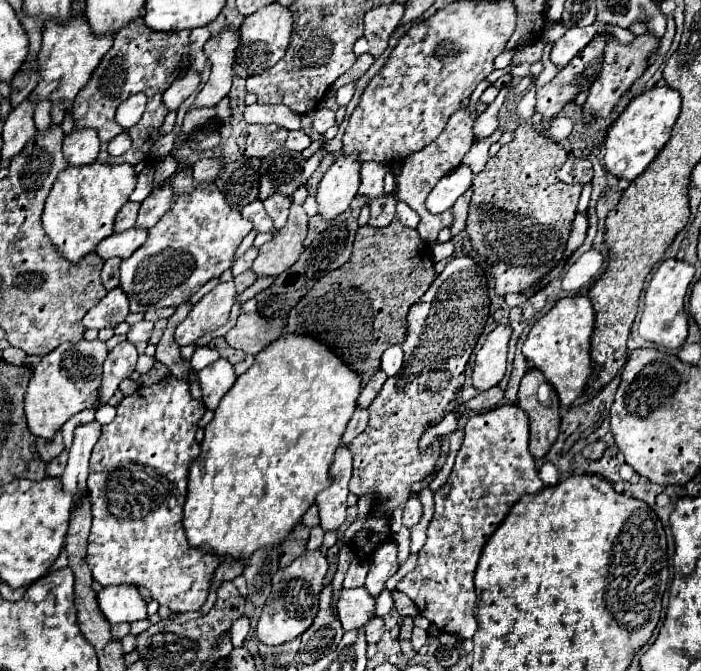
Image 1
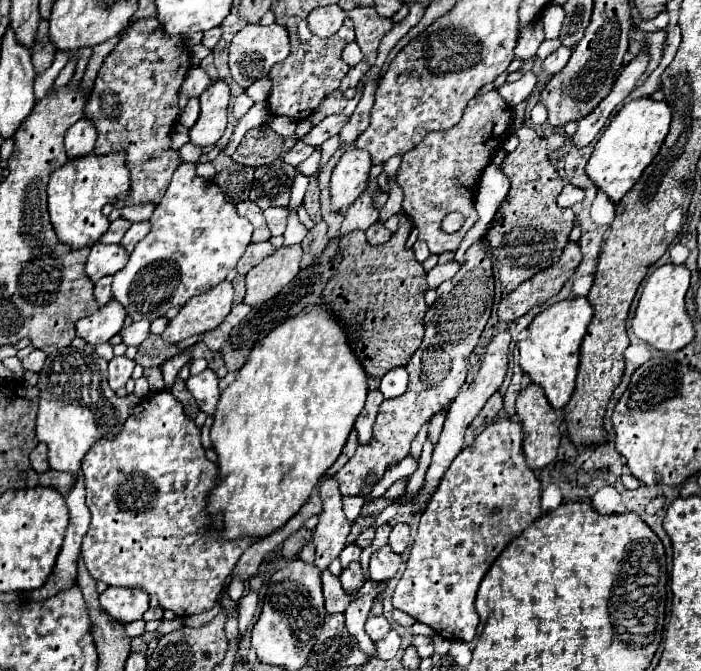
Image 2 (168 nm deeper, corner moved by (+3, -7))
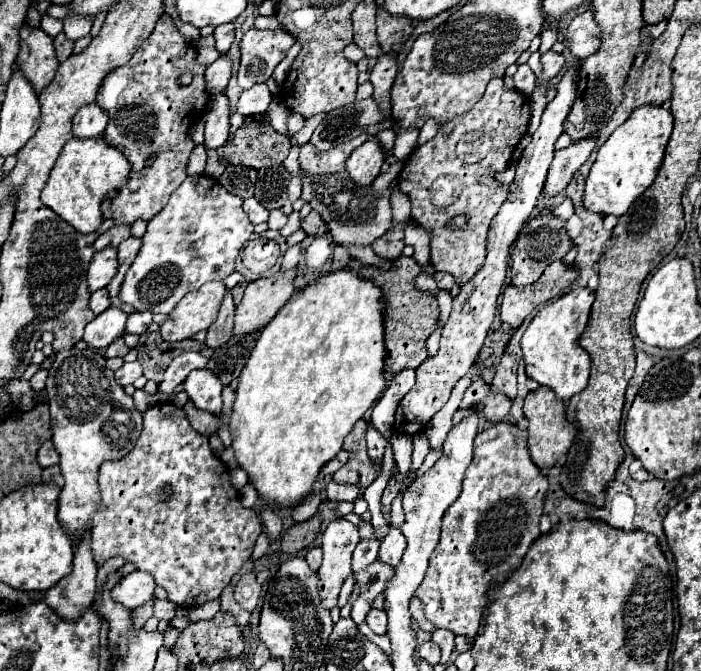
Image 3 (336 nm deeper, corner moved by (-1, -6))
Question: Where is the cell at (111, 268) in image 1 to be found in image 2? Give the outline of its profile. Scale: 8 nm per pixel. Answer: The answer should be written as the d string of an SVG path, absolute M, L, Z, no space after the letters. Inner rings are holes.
M104 276L104 278L100 278L98 282L96 282L96 286L94 286L94 296L96 296L96 300L98 300L98 304L108 304L110 300L112 300L112 290L110 290L110 286L112 286L112 276Z

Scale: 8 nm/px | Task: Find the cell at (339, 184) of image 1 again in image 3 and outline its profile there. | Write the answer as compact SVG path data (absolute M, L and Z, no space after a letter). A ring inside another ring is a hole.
M368 137L366 143L362 143L358 149L352 151L346 163L346 171L356 183L370 185L380 173L382 163L384 163L384 149L380 141L376 137Z

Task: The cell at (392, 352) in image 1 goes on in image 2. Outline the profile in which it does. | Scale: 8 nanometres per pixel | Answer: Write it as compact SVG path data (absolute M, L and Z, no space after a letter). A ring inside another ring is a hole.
M404 366L392 368L380 380L380 392L384 394L384 398L396 398L396 396L404 394L406 386L408 386L408 372L406 372Z

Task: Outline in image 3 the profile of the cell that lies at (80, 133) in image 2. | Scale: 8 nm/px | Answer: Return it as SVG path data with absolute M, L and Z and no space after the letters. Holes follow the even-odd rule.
M90 103L86 107L82 107L72 121L72 131L76 137L98 137L104 133L108 123L108 115L104 109L100 109L96 103Z

